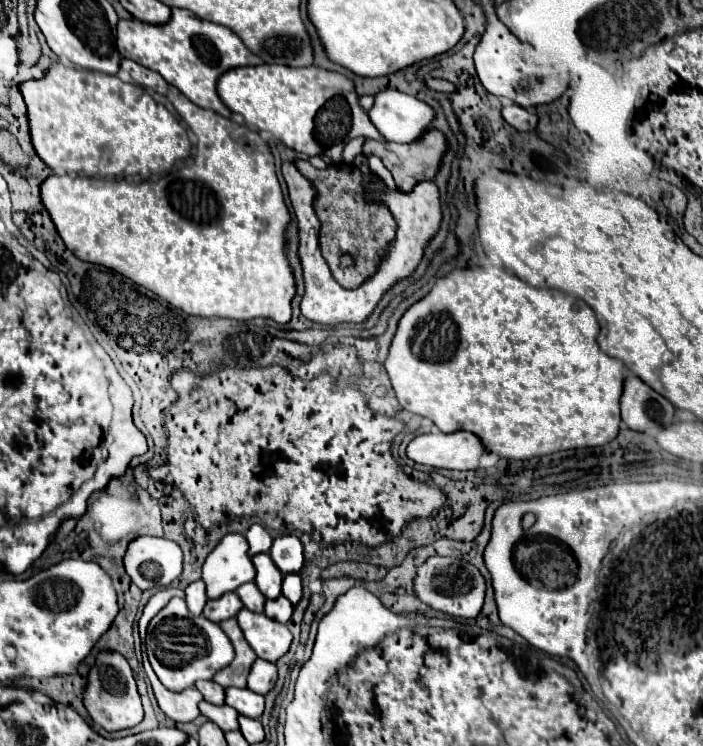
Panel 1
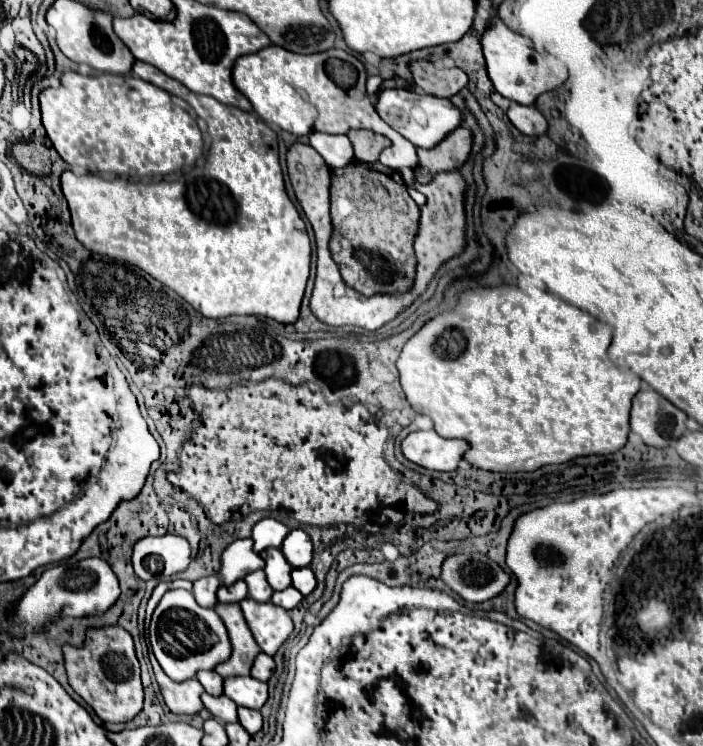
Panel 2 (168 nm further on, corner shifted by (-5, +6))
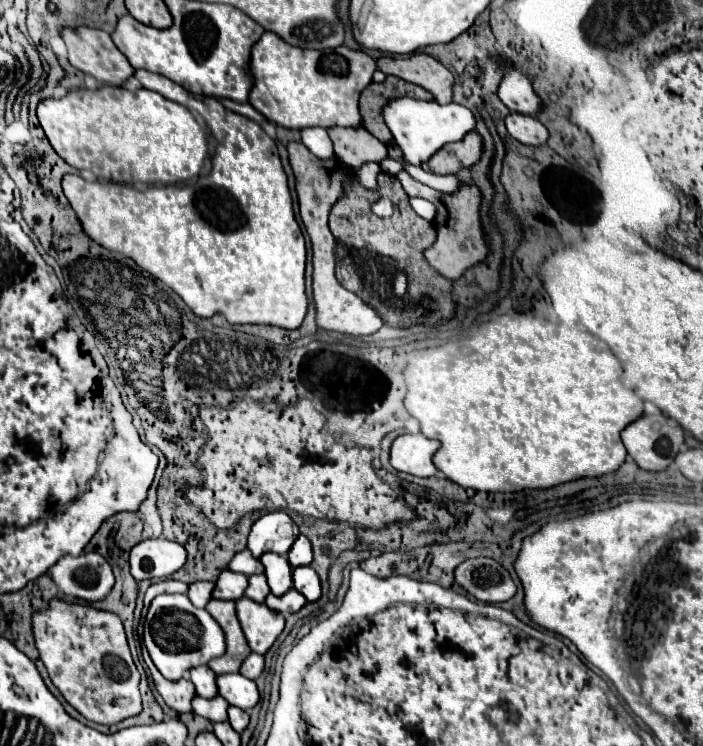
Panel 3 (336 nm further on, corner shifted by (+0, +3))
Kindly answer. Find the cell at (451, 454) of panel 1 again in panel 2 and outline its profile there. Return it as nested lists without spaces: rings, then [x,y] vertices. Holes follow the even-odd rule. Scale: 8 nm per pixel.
[[[433,429],[409,433],[401,451],[407,461],[431,471],[455,471],[469,445],[461,439],[443,439]]]

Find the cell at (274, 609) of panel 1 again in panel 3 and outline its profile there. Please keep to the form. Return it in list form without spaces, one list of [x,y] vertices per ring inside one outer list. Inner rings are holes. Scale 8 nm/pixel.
[[[290,588],[284,596],[274,596],[274,594],[268,594],[266,596],[266,602],[264,602],[268,608],[276,610],[276,612],[298,612],[304,604],[306,604],[306,598],[296,590],[296,588]]]

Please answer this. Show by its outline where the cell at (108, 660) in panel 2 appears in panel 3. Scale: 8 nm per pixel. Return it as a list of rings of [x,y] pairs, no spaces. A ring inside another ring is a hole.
[[[52,600],[50,606],[34,618],[34,636],[36,636],[36,648],[40,652],[40,658],[56,684],[56,688],[64,694],[64,698],[88,720],[104,726],[112,726],[122,722],[124,718],[136,716],[142,712],[142,702],[140,702],[140,692],[138,692],[138,682],[140,682],[140,672],[132,662],[132,654],[126,642],[124,626],[120,618],[112,612],[96,610],[90,606],[80,606],[80,604],[66,604],[62,600]]]

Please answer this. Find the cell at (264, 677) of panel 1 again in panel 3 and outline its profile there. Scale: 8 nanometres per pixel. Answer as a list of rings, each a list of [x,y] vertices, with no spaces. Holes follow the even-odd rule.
[[[250,654],[240,668],[240,674],[250,680],[256,680],[262,672],[264,672],[264,656],[260,654]]]

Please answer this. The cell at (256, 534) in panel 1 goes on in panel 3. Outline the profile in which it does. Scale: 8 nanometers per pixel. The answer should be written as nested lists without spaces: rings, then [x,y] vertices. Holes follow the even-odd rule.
[[[268,512],[254,522],[248,536],[248,550],[256,558],[264,552],[288,554],[298,534],[298,526],[286,512]]]

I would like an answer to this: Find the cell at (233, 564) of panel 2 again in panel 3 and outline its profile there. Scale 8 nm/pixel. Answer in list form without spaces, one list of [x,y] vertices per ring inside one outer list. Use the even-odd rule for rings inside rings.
[[[242,550],[232,558],[232,562],[228,564],[228,570],[240,572],[244,576],[252,576],[252,574],[262,574],[264,566],[260,560],[254,560],[254,556],[248,550]]]

